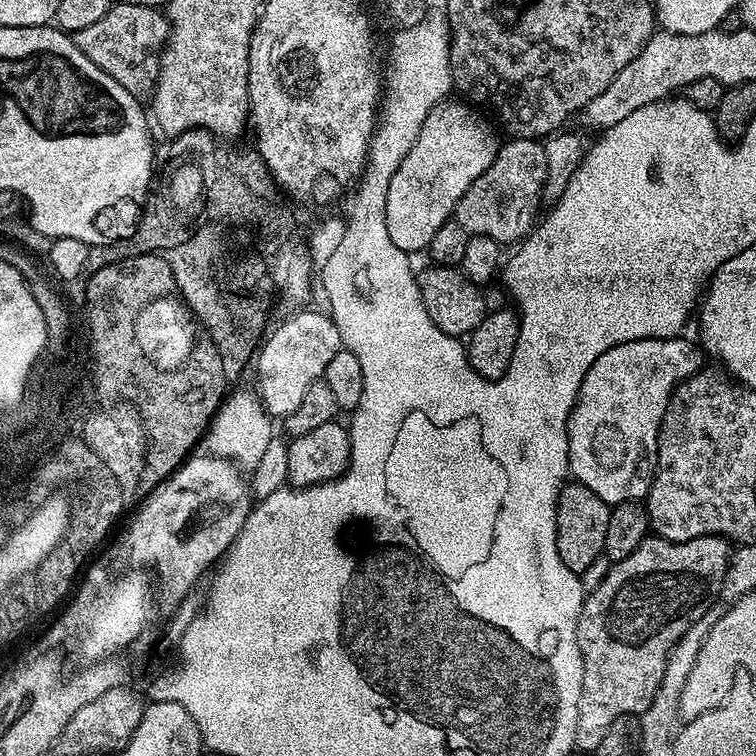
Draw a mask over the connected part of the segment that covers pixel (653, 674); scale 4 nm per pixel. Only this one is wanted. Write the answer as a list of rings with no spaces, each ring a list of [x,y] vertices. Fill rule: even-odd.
[[[652,534],[643,539],[628,557],[615,561],[609,572],[602,578],[601,584],[585,595],[580,618],[576,621],[578,646],[582,650],[582,666],[584,667],[582,670],[582,694],[578,702],[578,726],[576,727],[576,748],[579,751],[582,750],[588,754],[595,753],[606,734],[606,730],[615,720],[623,716],[645,712],[654,702],[654,696],[658,694],[658,686],[662,682],[662,670],[666,670],[666,658],[670,654],[670,650],[678,642],[678,638],[682,638],[682,634],[686,634],[686,630],[690,630],[690,626],[694,622],[698,622],[698,618],[702,618],[702,614],[706,614],[706,610],[710,610],[712,604],[719,601],[720,591],[728,573],[729,559],[730,544],[722,536],[703,536],[702,538],[690,538],[686,542],[674,542],[673,540],[663,540],[660,536]]]

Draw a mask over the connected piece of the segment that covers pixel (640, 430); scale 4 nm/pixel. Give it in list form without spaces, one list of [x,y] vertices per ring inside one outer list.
[[[684,339],[622,342],[606,350],[606,354],[601,354],[598,362],[594,362],[594,366],[590,366],[590,370],[586,370],[582,378],[576,406],[568,416],[568,466],[571,475],[579,483],[592,490],[608,505],[640,502],[648,495],[648,487],[652,485],[656,467],[656,443],[660,423],[666,414],[668,400],[677,384],[702,368],[701,349]]]

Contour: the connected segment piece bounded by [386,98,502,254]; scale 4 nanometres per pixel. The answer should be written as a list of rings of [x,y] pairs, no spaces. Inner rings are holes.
[[[460,98],[452,99],[439,100],[426,114],[426,122],[422,122],[422,130],[418,130],[414,146],[410,146],[410,154],[402,158],[398,170],[394,170],[390,178],[390,190],[386,190],[386,226],[390,231],[391,241],[394,246],[409,254],[427,249],[434,234],[455,213],[456,204],[461,200],[462,194],[470,190],[470,186],[479,176],[486,174],[486,170],[500,153],[502,140],[501,137],[496,137],[497,129],[492,129],[471,103]]]

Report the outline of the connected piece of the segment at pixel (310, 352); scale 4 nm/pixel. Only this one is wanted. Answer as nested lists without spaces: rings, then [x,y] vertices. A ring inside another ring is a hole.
[[[297,311],[289,315],[292,317],[282,321],[276,329],[273,327],[260,344],[254,360],[254,388],[264,404],[264,409],[273,418],[287,418],[296,410],[302,404],[302,398],[306,398],[306,390],[310,390],[315,380],[323,377],[326,366],[330,366],[330,358],[334,358],[334,354],[342,350],[340,331],[331,315],[323,311],[308,311]]]

